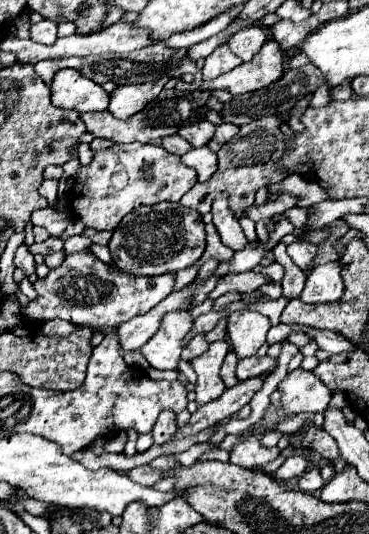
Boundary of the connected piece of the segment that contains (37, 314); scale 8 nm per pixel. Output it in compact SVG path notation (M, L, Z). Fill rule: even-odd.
M87 248L69 254L61 266L49 272L47 278L39 278L35 282L37 298L29 300L27 306L21 306L21 316L29 322L49 322L53 318L63 318L71 324L89 326L95 330L117 328L121 322L127 322L157 306L157 302L171 294L173 284L173 274L161 274L161 278L125 274L115 266L107 266L105 262L101 262Z

